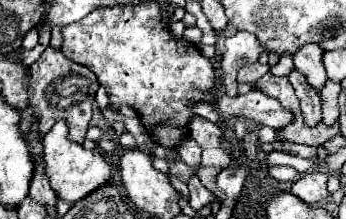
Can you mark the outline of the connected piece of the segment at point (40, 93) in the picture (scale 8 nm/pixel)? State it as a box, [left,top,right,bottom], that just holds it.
[22,47,100,143]

